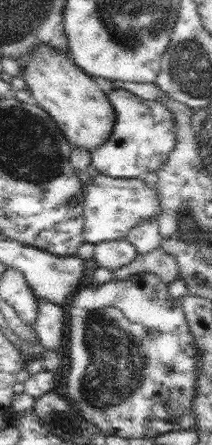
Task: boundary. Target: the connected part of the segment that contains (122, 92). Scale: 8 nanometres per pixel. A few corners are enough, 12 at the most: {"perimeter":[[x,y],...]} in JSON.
{"perimeter":[[125,88],[93,165],[115,178],[159,174],[179,144],[175,113]]}

